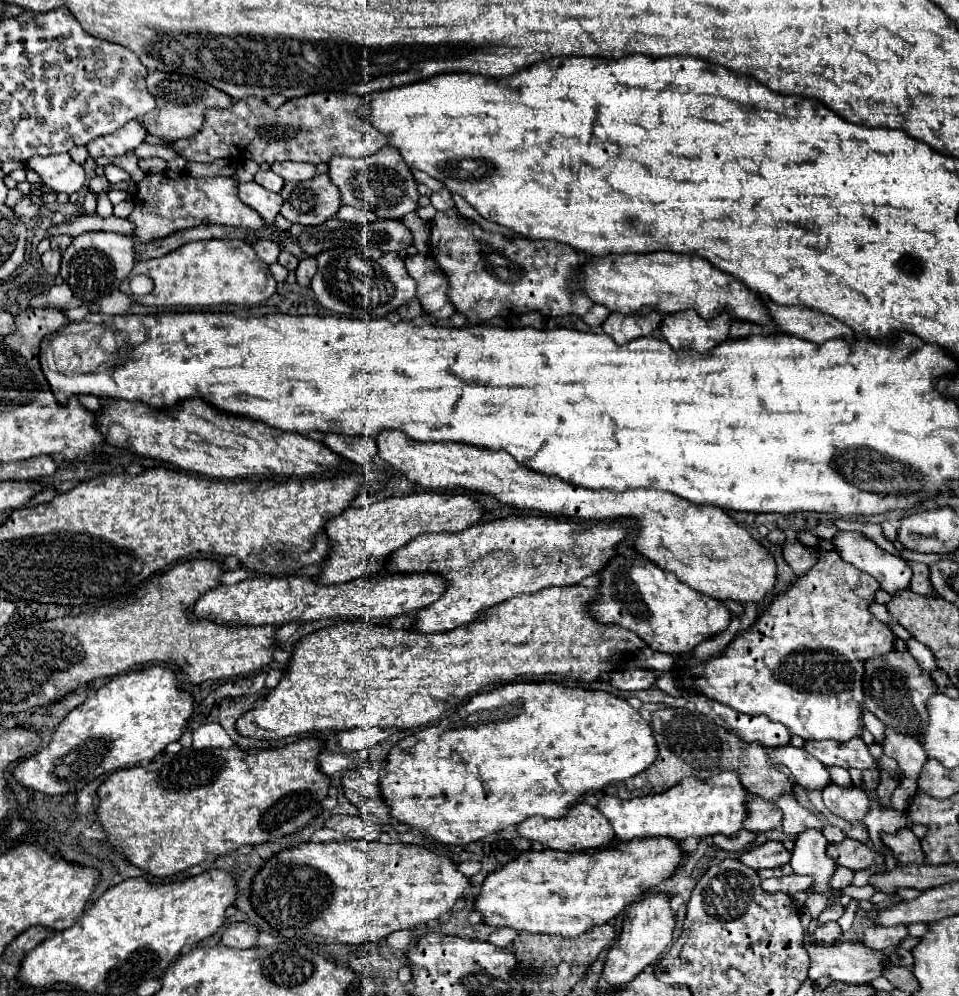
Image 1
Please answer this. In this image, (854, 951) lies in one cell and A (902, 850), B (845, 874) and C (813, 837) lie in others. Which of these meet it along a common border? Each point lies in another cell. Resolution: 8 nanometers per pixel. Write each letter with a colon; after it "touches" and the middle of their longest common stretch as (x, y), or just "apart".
A: apart
B: apart
C: apart

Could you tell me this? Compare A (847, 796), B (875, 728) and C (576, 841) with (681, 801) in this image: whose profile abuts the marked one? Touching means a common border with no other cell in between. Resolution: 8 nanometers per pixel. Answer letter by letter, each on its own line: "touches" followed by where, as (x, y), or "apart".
A: apart
B: apart
C: touches (607, 820)

